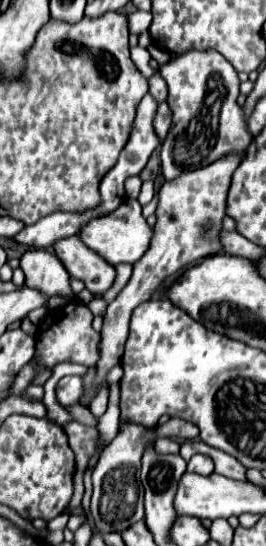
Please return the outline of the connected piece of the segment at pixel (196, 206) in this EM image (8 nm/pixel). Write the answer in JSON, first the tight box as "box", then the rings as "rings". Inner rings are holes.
{"box":[93,154,241,388],"rings":[[[229,154],[207,168],[199,168],[195,172],[181,174],[175,180],[167,180],[159,190],[159,202],[157,202],[157,224],[155,224],[155,236],[145,252],[145,256],[133,264],[133,276],[125,284],[125,288],[119,292],[119,296],[107,306],[103,328],[101,328],[101,340],[99,340],[99,360],[95,366],[95,380],[93,386],[99,388],[107,376],[107,372],[121,362],[123,346],[129,332],[129,318],[135,306],[141,302],[147,302],[155,288],[167,278],[169,274],[191,266],[207,256],[213,256],[217,252],[223,252],[223,246],[219,242],[221,234],[221,220],[225,218],[225,202],[227,202],[227,190],[231,184],[231,174],[239,166],[241,156]]]}

